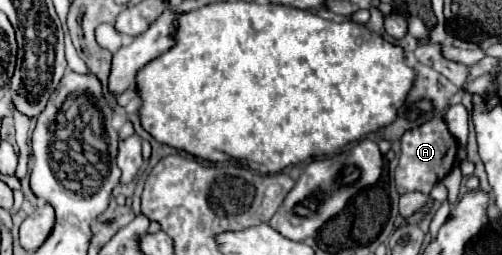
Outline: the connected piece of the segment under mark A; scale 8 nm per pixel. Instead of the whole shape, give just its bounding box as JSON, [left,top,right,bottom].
[395,115,457,197]

